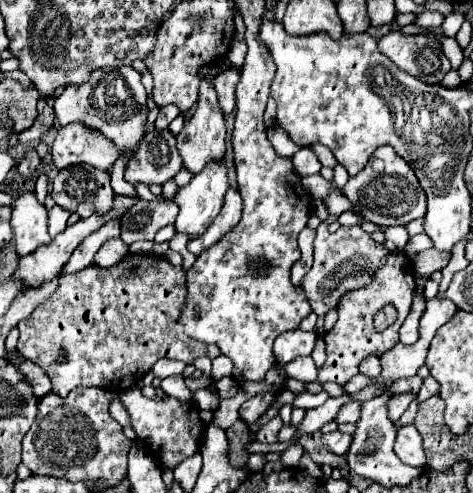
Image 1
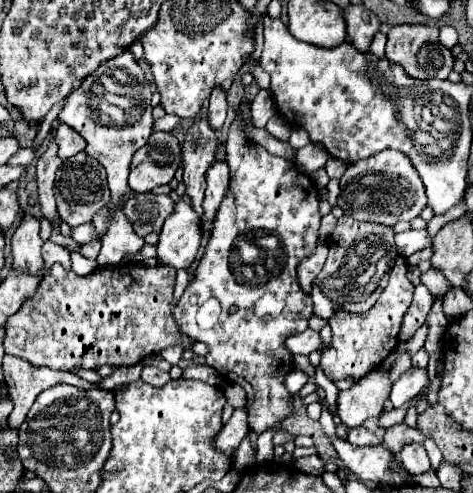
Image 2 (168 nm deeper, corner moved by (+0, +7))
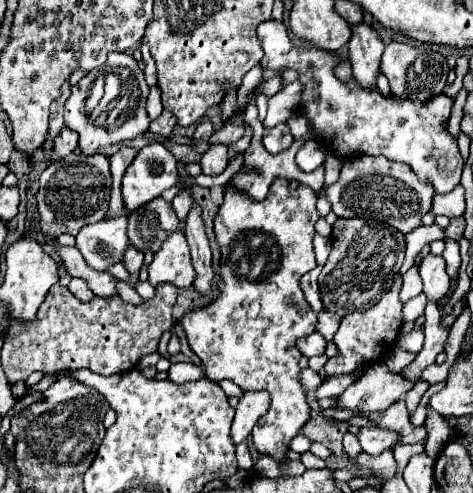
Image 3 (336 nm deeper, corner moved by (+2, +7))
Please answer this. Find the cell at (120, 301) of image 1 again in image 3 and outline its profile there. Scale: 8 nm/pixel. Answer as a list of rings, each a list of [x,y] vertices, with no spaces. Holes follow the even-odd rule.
[[[54,285],[46,295],[44,303],[34,321],[30,323],[14,323],[10,329],[10,339],[2,347],[2,369],[10,383],[24,381],[30,373],[56,373],[56,371],[74,371],[74,369],[90,369],[98,375],[114,375],[122,371],[134,369],[134,365],[144,357],[158,349],[158,339],[164,331],[172,329],[172,307],[176,303],[176,287],[174,285],[158,285],[156,297],[146,301],[140,307],[124,303],[120,297],[98,299],[94,297],[90,303],[80,303],[66,287]]]

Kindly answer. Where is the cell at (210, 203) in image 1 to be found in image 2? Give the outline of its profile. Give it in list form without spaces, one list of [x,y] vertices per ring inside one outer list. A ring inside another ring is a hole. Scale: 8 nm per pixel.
[[[184,193],[174,207],[172,217],[164,221],[158,241],[158,259],[164,265],[172,265],[176,269],[188,267],[200,247],[202,231],[200,231],[200,217],[192,209],[192,201]]]

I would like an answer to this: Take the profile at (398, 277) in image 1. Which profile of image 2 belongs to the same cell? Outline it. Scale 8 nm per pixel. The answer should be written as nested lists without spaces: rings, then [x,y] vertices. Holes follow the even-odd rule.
[[[398,255],[396,265],[390,273],[390,281],[370,311],[366,311],[366,313],[340,311],[328,319],[328,325],[332,327],[332,345],[322,353],[322,359],[320,359],[322,371],[328,379],[332,379],[332,381],[340,381],[346,377],[360,379],[374,365],[380,365],[396,349],[400,323],[402,323],[404,313],[410,307],[412,291],[414,291],[414,285],[408,281],[406,273],[408,273],[406,259],[402,255]]]

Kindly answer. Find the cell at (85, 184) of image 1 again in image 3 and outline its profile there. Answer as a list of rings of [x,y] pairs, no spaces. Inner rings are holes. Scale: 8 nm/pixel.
[[[66,155],[60,161],[50,163],[40,175],[38,189],[38,213],[40,231],[46,239],[54,239],[62,233],[78,235],[78,231],[88,223],[98,223],[108,215],[112,193],[110,163],[104,155]]]

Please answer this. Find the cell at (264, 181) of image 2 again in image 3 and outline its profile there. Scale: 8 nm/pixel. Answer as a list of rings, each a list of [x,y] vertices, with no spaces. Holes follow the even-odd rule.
[[[278,179],[268,191],[264,201],[250,201],[248,195],[242,195],[234,189],[226,189],[224,203],[214,219],[214,233],[222,251],[220,263],[220,297],[202,309],[190,311],[182,317],[186,339],[190,349],[200,357],[206,377],[210,381],[230,379],[240,389],[266,389],[272,395],[270,411],[258,419],[252,429],[254,447],[258,453],[276,459],[278,463],[286,461],[286,451],[290,441],[302,431],[302,425],[310,419],[310,407],[306,403],[306,391],[300,383],[298,353],[296,341],[308,337],[316,331],[316,313],[310,309],[304,293],[300,289],[300,277],[314,269],[316,257],[312,247],[314,225],[320,219],[316,211],[316,195],[310,187],[300,185],[298,181]]]

